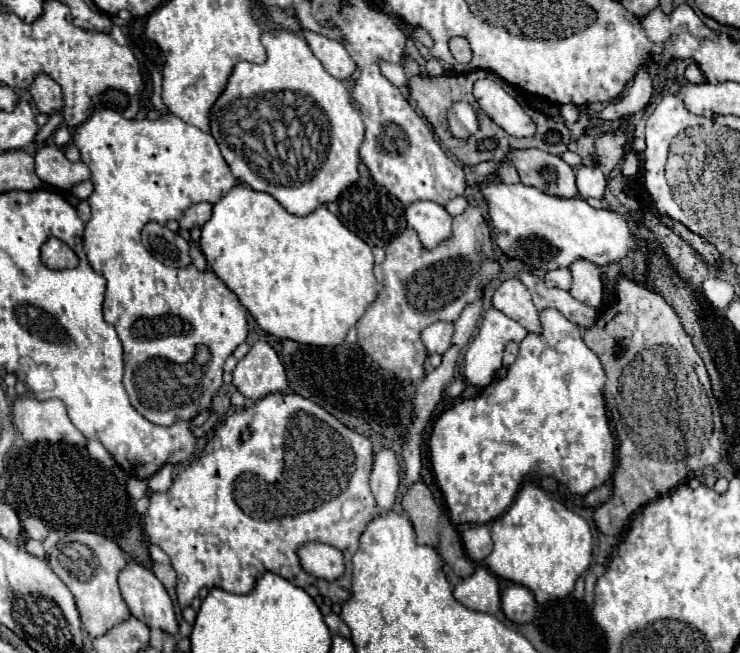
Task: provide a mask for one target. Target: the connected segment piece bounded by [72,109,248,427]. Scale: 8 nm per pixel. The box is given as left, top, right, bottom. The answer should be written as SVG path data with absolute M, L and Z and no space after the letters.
M98 109L76 127L72 141L78 145L82 161L92 171L90 181L94 183L94 193L88 197L92 217L84 231L84 251L90 265L102 271L108 281L104 319L116 327L124 347L124 387L130 403L150 423L162 427L190 421L198 411L210 407L214 393L222 387L224 361L246 341L246 309L210 269L200 271L194 265L176 269L154 259L140 243L140 231L148 221L162 225L170 220L178 221L194 203L216 203L236 185L236 179L212 135L170 113L162 115L158 121L128 121L114 109Z

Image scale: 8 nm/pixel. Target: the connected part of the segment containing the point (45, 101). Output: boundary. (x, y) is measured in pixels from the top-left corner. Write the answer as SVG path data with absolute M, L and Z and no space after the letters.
M38 73L30 85L30 93L32 99L38 107L38 111L52 115L54 111L62 109L64 101L62 101L62 89L60 85L46 73Z

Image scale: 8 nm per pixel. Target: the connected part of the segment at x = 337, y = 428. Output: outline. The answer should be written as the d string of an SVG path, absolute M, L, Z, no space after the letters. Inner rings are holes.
M268 393L254 405L224 417L202 453L178 471L170 489L166 493L150 493L150 507L144 513L144 529L150 543L166 551L178 573L178 605L188 607L202 587L218 587L228 593L246 595L266 571L288 579L296 587L316 585L324 597L330 597L334 603L344 603L350 595L350 559L358 549L358 537L366 523L378 515L368 485L370 471L370 441L302 395ZM312 541L342 551L346 571L340 579L318 579L302 569L298 549Z

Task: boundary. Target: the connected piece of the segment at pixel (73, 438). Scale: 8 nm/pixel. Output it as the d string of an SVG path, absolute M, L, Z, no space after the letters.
M16 399L12 407L12 419L22 437L34 441L64 441L72 445L84 445L86 437L72 425L66 415L66 407L60 399Z

